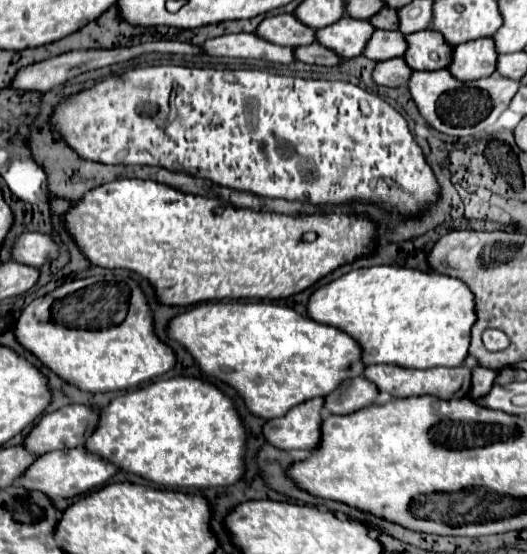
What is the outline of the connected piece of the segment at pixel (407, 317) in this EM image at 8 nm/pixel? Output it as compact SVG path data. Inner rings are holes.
M367 267L349 271L311 293L307 315L317 323L337 327L357 339L363 347L361 357L365 365L397 365L407 369L461 367L469 349L469 331L477 319L473 311L473 293L463 281L405 267Z

